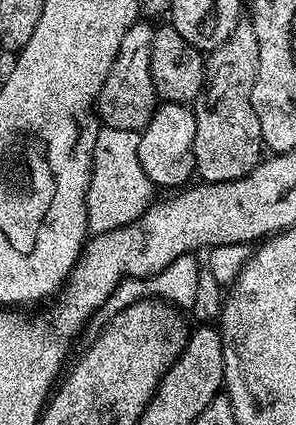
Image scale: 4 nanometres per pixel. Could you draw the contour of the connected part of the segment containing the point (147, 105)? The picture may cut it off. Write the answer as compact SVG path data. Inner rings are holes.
M138 22L126 30L118 58L106 78L100 91L98 116L105 125L117 127L118 130L140 132L150 122L153 112L158 107L156 87L150 78L150 52L152 50L153 25Z

